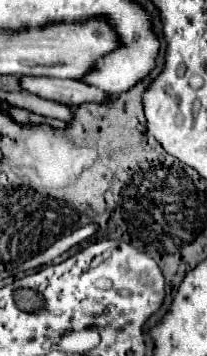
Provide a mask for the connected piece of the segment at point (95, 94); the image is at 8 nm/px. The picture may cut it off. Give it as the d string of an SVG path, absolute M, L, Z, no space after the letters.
M23 76L21 78L23 90L55 100L61 104L83 104L83 102L103 102L109 94L105 94L99 88L87 86L77 80L61 80L61 78L35 78L35 76Z

